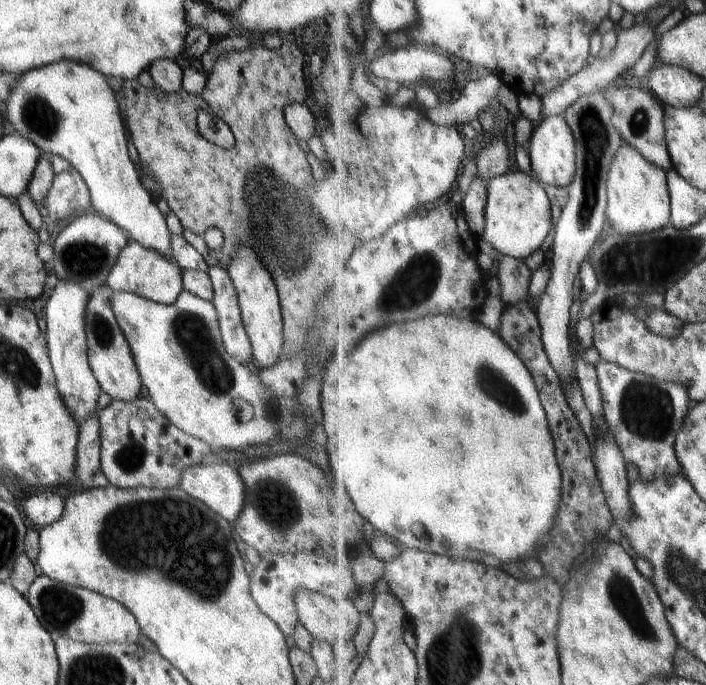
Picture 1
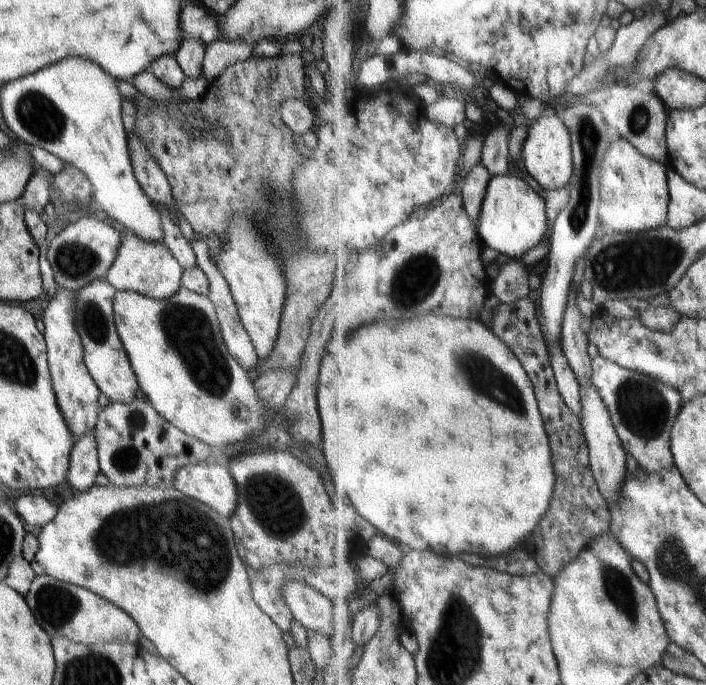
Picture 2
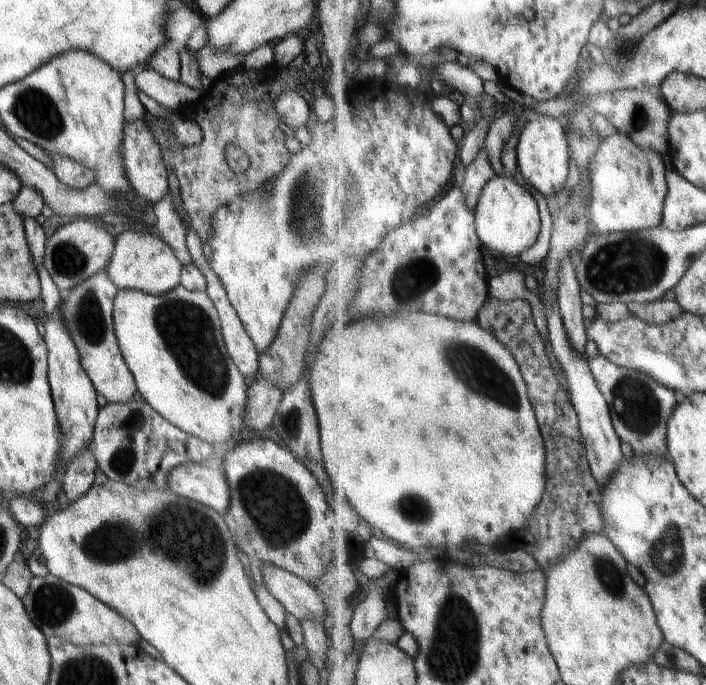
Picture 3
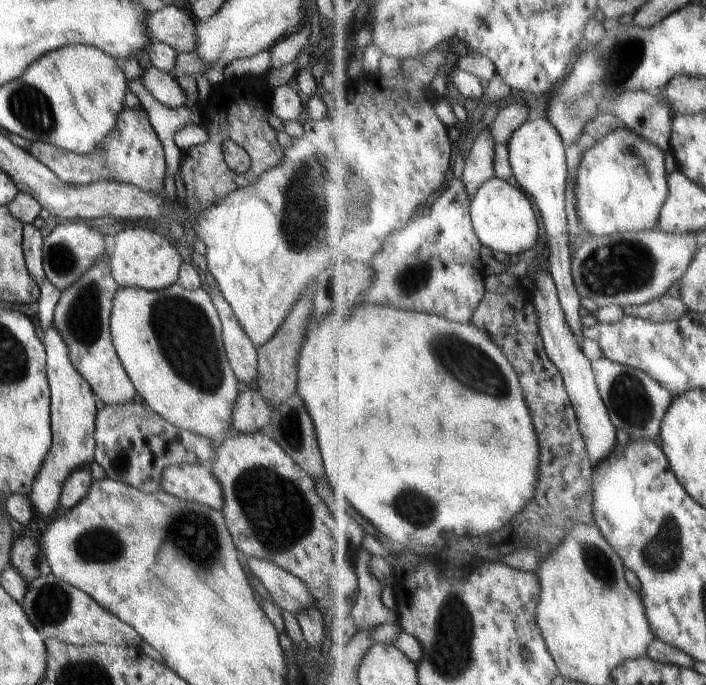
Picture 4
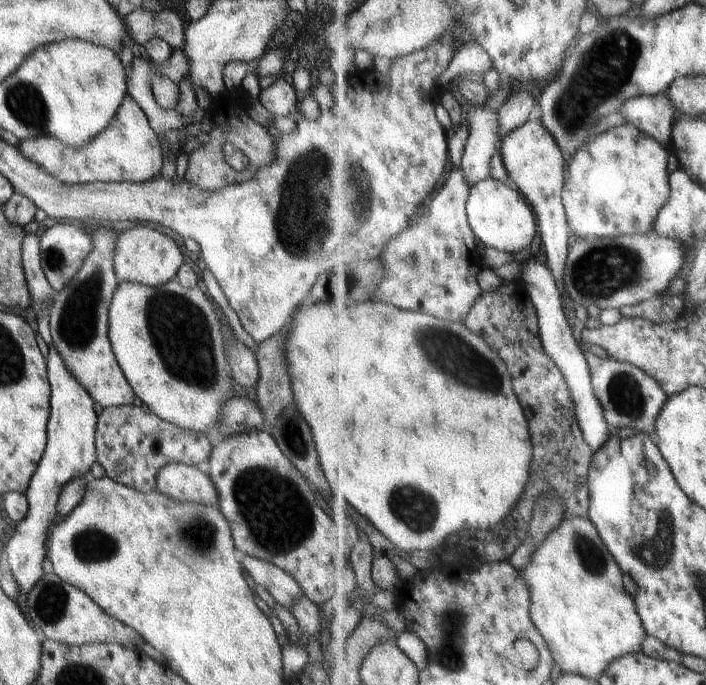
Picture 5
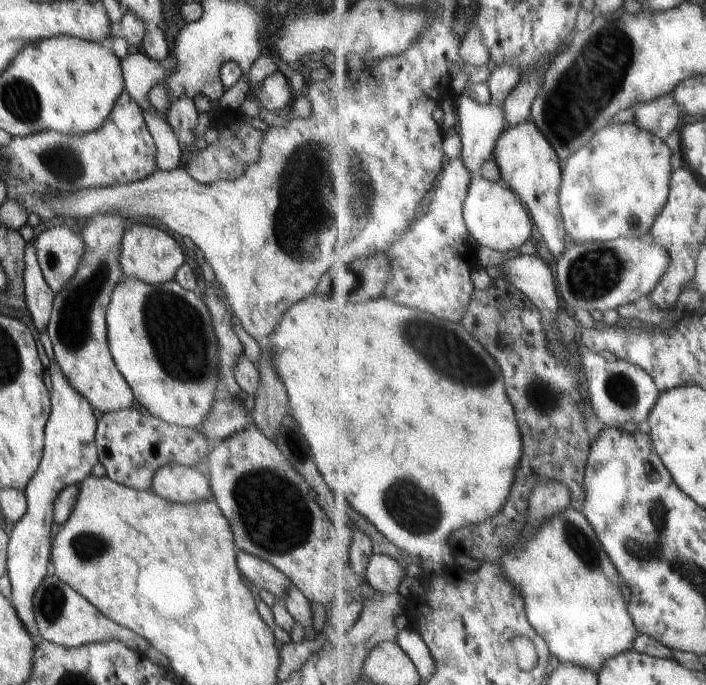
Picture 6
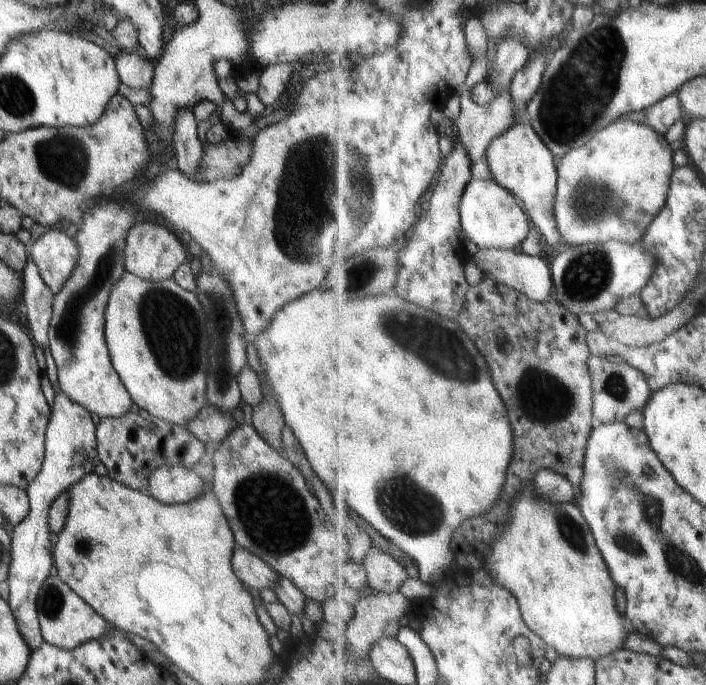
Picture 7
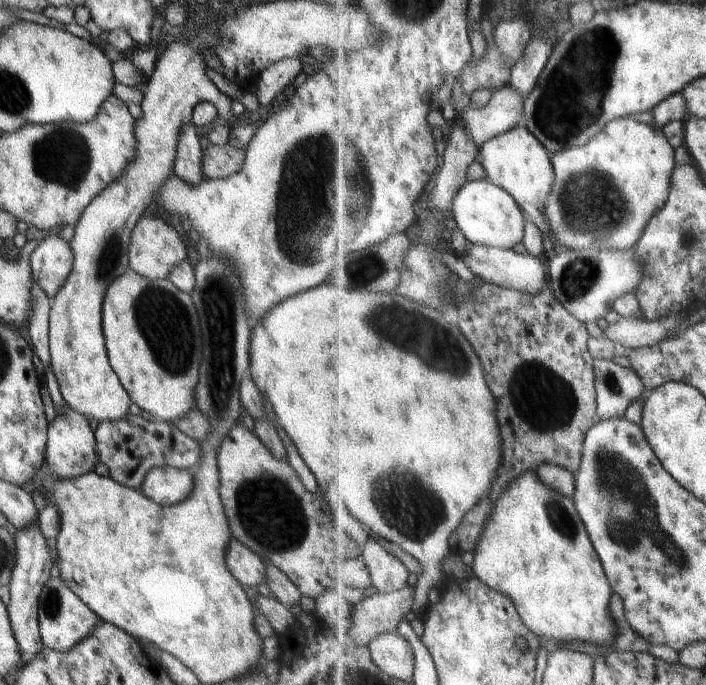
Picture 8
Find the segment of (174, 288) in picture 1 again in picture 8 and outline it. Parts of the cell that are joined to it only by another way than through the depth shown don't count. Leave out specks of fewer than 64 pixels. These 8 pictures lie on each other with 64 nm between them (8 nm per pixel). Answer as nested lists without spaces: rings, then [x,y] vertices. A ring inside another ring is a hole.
[[[144,214],[136,223],[128,247],[129,268],[136,274],[148,278],[148,280],[168,279],[168,274],[180,262],[188,260],[186,247],[182,239],[178,238],[178,232],[165,220],[152,214]]]

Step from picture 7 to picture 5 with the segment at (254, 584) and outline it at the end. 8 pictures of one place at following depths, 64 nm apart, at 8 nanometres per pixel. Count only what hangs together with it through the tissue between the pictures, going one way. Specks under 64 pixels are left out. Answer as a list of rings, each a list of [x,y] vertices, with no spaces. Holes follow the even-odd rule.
[[[246,555],[242,557],[240,564],[254,578],[254,582],[264,586],[275,602],[282,604],[284,608],[289,609],[296,598],[304,595],[300,584],[271,562]]]

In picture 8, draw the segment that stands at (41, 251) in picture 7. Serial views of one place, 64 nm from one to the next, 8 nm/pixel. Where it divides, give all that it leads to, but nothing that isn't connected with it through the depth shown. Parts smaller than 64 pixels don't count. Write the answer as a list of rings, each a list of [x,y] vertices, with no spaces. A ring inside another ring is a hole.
[[[54,231],[41,240],[29,257],[32,278],[53,299],[72,273],[73,258],[69,242]]]

